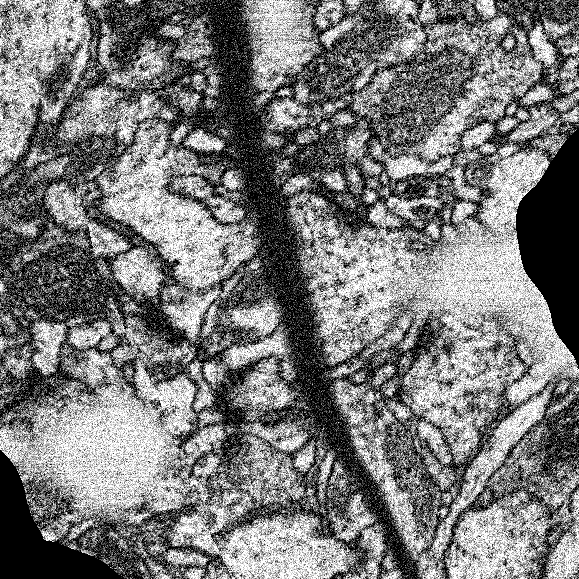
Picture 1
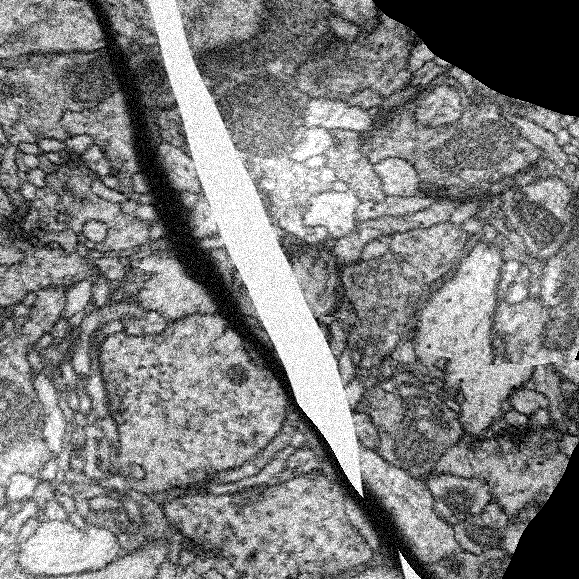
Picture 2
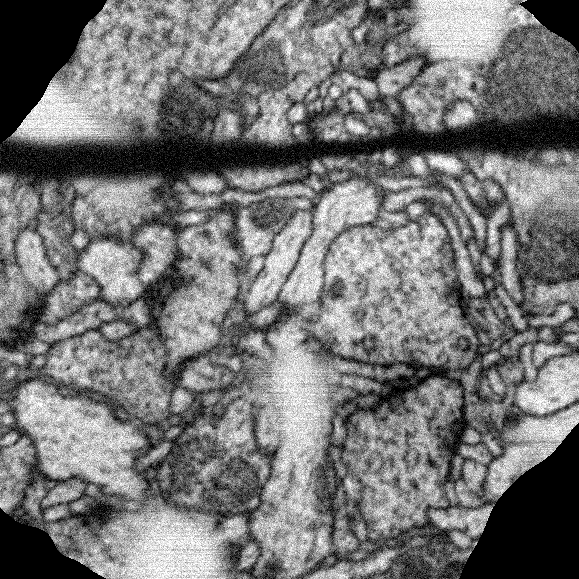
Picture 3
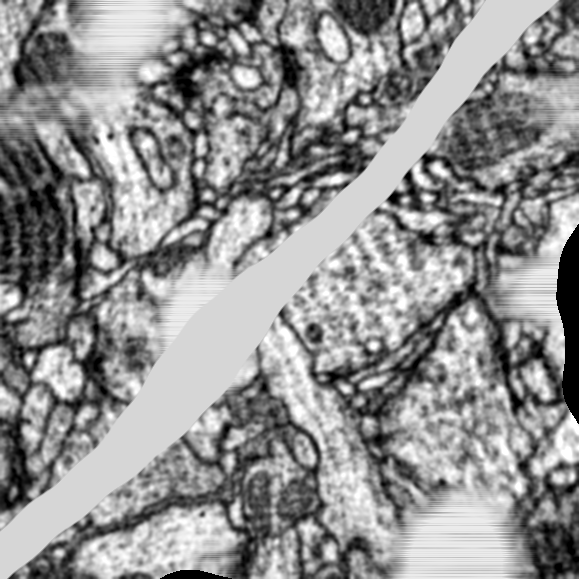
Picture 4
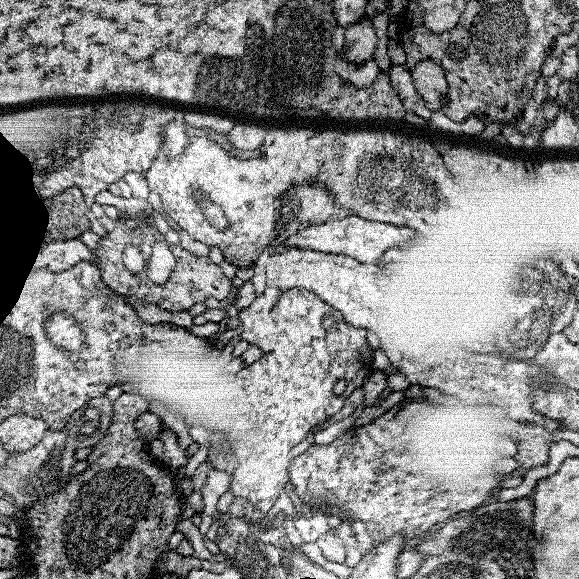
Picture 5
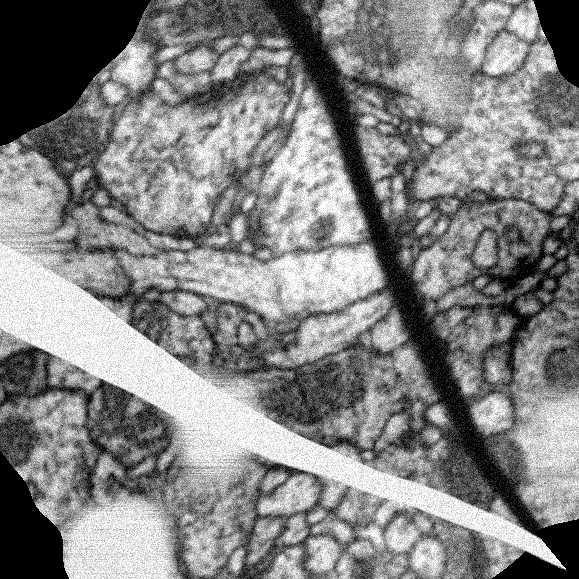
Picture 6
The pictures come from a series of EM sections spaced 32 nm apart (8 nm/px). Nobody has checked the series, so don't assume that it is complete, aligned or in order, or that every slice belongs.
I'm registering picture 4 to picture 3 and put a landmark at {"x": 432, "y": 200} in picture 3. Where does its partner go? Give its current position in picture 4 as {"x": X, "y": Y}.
{"x": 328, "y": 175}

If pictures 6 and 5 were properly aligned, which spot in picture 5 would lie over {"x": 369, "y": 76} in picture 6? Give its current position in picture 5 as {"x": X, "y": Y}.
{"x": 156, "y": 471}

